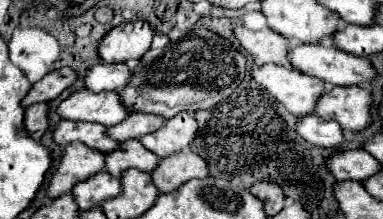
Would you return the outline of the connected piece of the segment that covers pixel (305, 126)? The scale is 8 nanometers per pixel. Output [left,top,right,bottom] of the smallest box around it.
[296,114,342,148]

